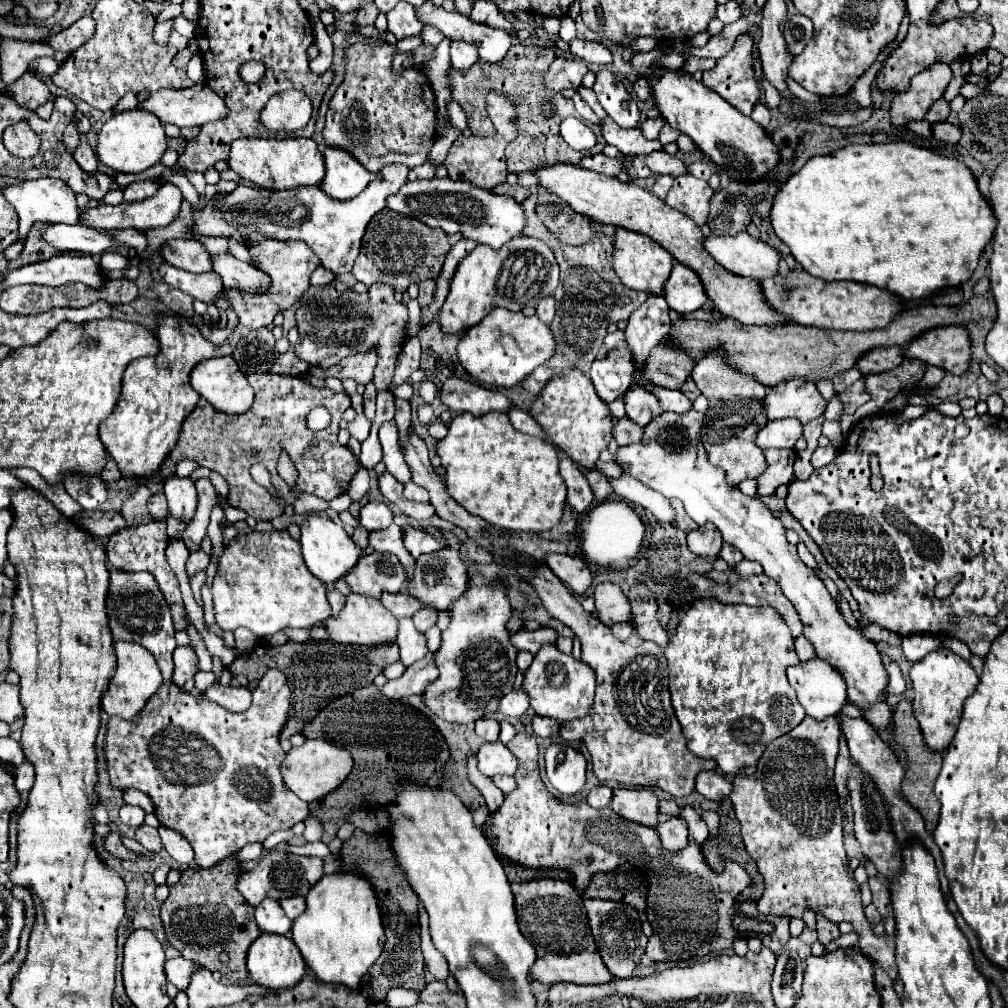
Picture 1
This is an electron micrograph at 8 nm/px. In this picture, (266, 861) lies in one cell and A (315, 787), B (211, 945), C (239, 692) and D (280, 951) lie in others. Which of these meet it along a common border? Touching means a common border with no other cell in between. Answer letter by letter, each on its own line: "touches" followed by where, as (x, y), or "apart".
A: apart
B: touches (241, 893)
C: apart
D: apart

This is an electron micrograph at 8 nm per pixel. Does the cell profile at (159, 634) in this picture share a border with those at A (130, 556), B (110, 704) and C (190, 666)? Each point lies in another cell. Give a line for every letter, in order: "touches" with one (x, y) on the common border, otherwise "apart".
A: touches (158, 587)
B: touches (148, 651)
C: touches (173, 663)

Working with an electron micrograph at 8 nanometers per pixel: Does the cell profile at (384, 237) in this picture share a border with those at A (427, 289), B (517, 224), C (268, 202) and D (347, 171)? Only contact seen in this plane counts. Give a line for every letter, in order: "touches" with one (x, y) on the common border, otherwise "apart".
A: touches (427, 279)
B: touches (424, 223)
C: touches (363, 235)
D: apart

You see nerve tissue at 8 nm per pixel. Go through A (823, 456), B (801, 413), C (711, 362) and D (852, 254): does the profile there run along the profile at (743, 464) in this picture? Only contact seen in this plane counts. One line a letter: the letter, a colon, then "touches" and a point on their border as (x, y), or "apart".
A: apart
B: touches (763, 411)
C: touches (735, 399)
D: apart

